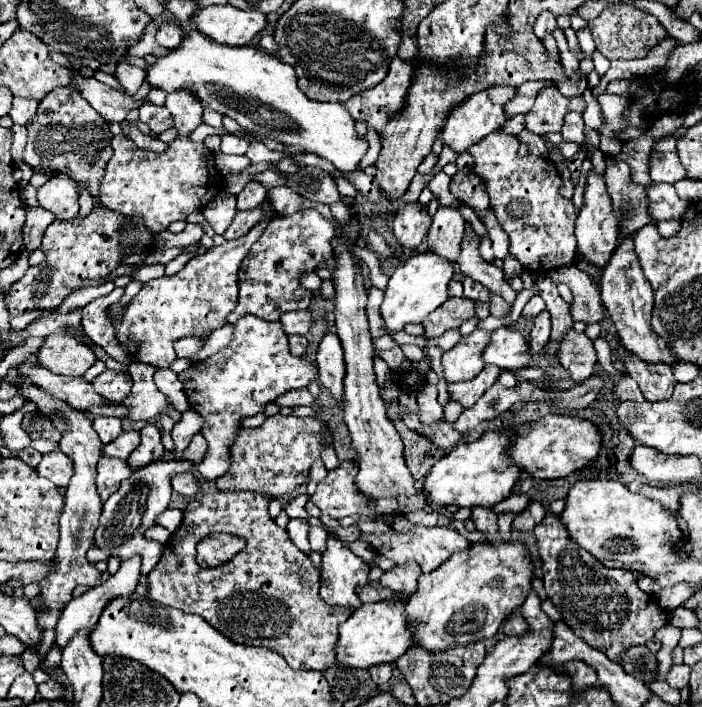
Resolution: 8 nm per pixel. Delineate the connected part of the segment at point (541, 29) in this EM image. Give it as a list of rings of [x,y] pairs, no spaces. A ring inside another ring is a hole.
[[[548,11],[540,13],[538,19],[536,19],[536,23],[534,23],[534,35],[536,35],[538,39],[542,39],[544,35],[552,33],[554,29],[556,29],[556,17],[554,17],[552,13],[548,13]]]

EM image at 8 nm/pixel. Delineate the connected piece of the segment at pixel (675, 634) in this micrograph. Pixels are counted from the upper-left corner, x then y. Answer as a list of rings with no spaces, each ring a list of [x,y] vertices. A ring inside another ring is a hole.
[[[664,625],[658,633],[656,633],[656,639],[660,639],[662,641],[662,655],[666,655],[666,657],[670,657],[670,653],[672,653],[672,649],[678,645],[678,639],[680,639],[680,629],[678,627],[674,627],[674,625]]]

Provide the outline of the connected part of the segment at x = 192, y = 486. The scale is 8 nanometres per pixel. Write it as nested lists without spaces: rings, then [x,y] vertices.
[[[180,473],[172,479],[172,489],[180,495],[194,497],[200,491],[200,481],[194,477],[194,473]]]

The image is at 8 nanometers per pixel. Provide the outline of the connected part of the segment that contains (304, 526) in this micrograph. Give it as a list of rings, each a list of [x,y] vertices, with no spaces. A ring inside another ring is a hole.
[[[290,519],[286,531],[290,535],[290,541],[304,553],[310,553],[310,545],[308,545],[308,521],[306,519]]]

